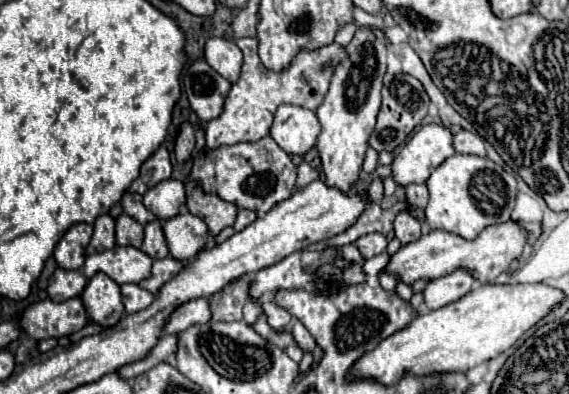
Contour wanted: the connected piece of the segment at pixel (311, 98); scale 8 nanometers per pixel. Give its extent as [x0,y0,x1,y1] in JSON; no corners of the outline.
[204,37,344,149]

